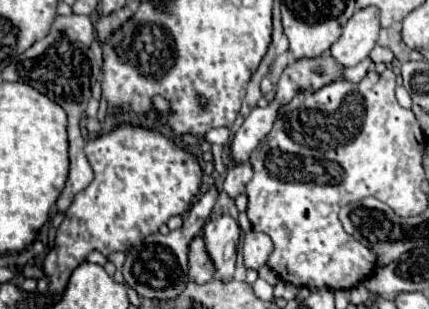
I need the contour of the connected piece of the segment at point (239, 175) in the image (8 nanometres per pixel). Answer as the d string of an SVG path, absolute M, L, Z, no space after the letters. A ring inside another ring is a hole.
M243 163L243 165L237 165L233 167L231 171L227 171L227 177L223 181L223 191L235 199L237 195L243 193L247 181L251 179L251 165L249 163Z

